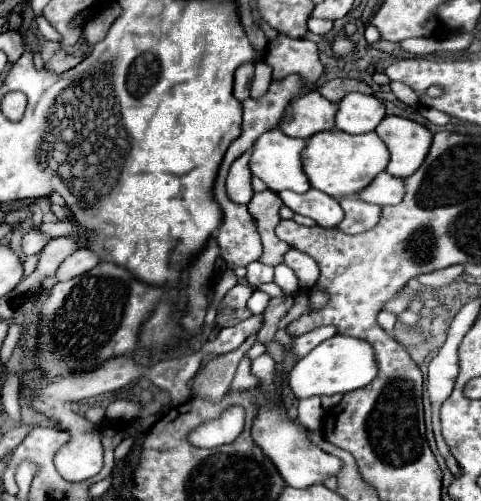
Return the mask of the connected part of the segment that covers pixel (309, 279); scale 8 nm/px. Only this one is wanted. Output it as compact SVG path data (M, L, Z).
M297 249L295 251L289 251L285 255L285 265L289 265L297 273L297 277L301 279L301 285L303 287L313 287L313 283L319 277L317 263L309 255L305 255L305 253L297 251Z

